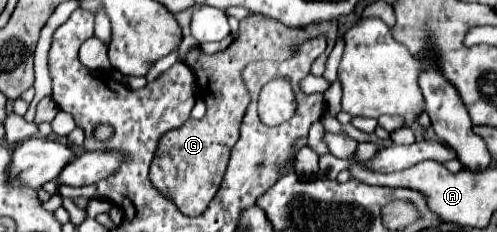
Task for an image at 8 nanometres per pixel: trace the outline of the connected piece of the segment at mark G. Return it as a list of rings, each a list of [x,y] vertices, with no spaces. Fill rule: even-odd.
[[[251,16],[241,20],[239,34],[239,40],[223,52],[207,56],[201,50],[193,50],[189,54],[187,62],[195,72],[197,94],[205,100],[207,114],[201,120],[189,118],[183,126],[165,132],[159,138],[159,146],[151,162],[149,176],[155,188],[167,194],[187,216],[199,216],[201,212],[205,212],[221,186],[229,162],[229,152],[239,138],[239,126],[249,106],[247,86],[243,86],[241,78],[245,66],[253,60],[287,60],[303,42],[315,38],[317,34],[323,34],[327,40],[327,48],[311,64],[311,74],[321,76],[325,70],[325,60],[331,54],[337,40],[337,22],[319,22],[317,26],[309,26],[305,30],[289,30],[277,20],[265,16]]]

